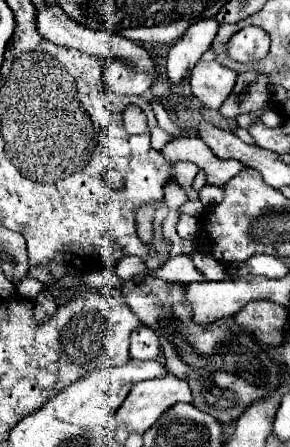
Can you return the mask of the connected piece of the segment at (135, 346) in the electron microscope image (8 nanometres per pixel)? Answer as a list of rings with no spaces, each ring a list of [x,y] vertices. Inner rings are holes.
[[[140,325],[130,337],[130,357],[148,361],[148,359],[156,359],[158,353],[160,353],[158,335],[150,327]]]

